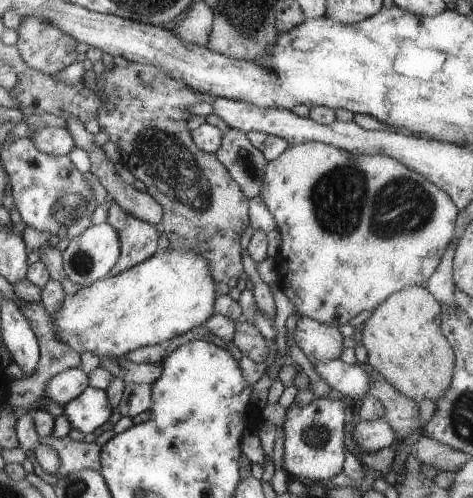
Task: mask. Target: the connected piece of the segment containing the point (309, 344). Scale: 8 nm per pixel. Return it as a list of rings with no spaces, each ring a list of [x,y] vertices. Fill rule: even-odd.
[[[301,316],[294,334],[293,340],[312,364],[314,361],[340,359],[344,337],[338,328]]]

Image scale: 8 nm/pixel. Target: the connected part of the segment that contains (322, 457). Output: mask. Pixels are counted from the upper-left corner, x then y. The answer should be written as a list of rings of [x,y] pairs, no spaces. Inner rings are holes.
[[[320,397],[305,406],[293,403],[286,409],[283,424],[285,432],[283,470],[293,480],[305,478],[326,482],[343,472],[346,459],[346,439],[350,436],[349,418],[345,416],[345,404],[339,400]]]

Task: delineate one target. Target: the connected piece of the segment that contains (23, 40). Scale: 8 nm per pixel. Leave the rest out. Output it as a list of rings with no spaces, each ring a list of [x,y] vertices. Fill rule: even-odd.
[[[24,17],[17,33],[18,52],[28,68],[52,75],[76,62],[75,39],[42,19]]]

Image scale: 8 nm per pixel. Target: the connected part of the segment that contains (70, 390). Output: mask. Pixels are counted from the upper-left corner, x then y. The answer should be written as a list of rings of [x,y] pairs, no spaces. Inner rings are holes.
[[[72,367],[53,376],[48,382],[45,395],[52,401],[64,406],[73,401],[89,387],[89,378],[81,367]]]

